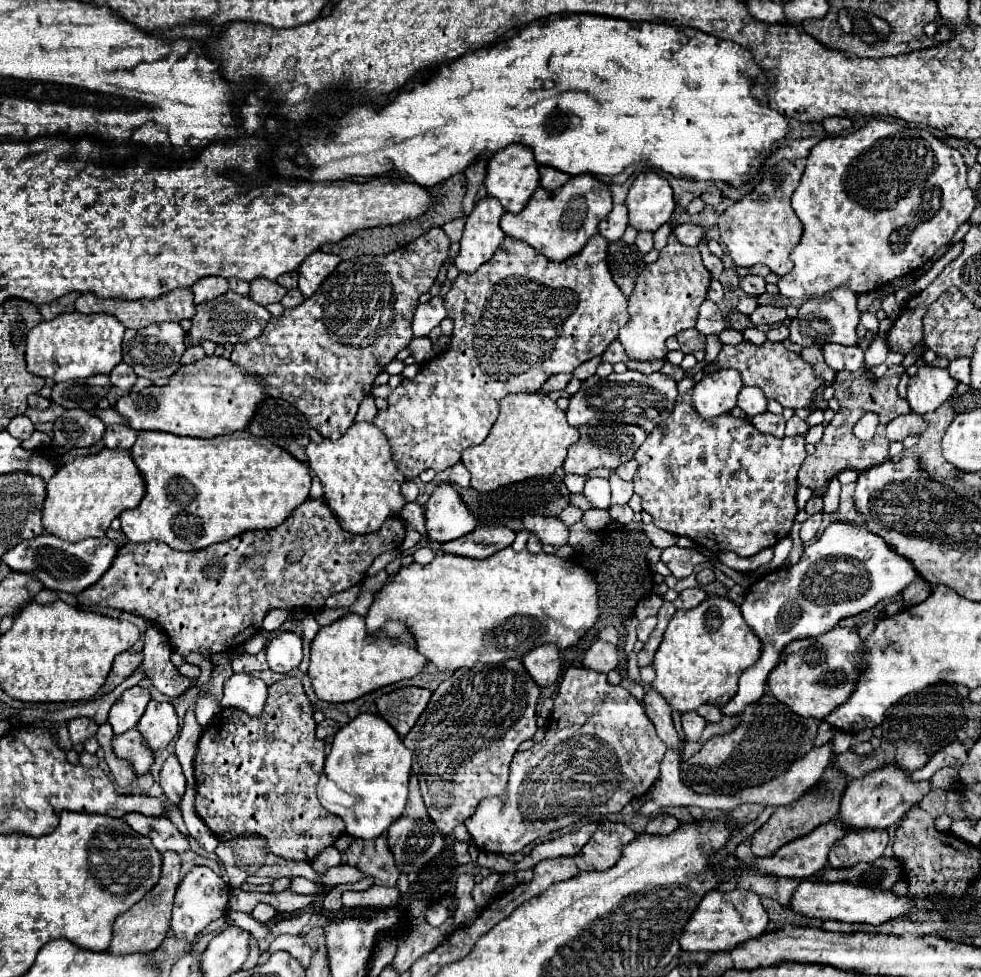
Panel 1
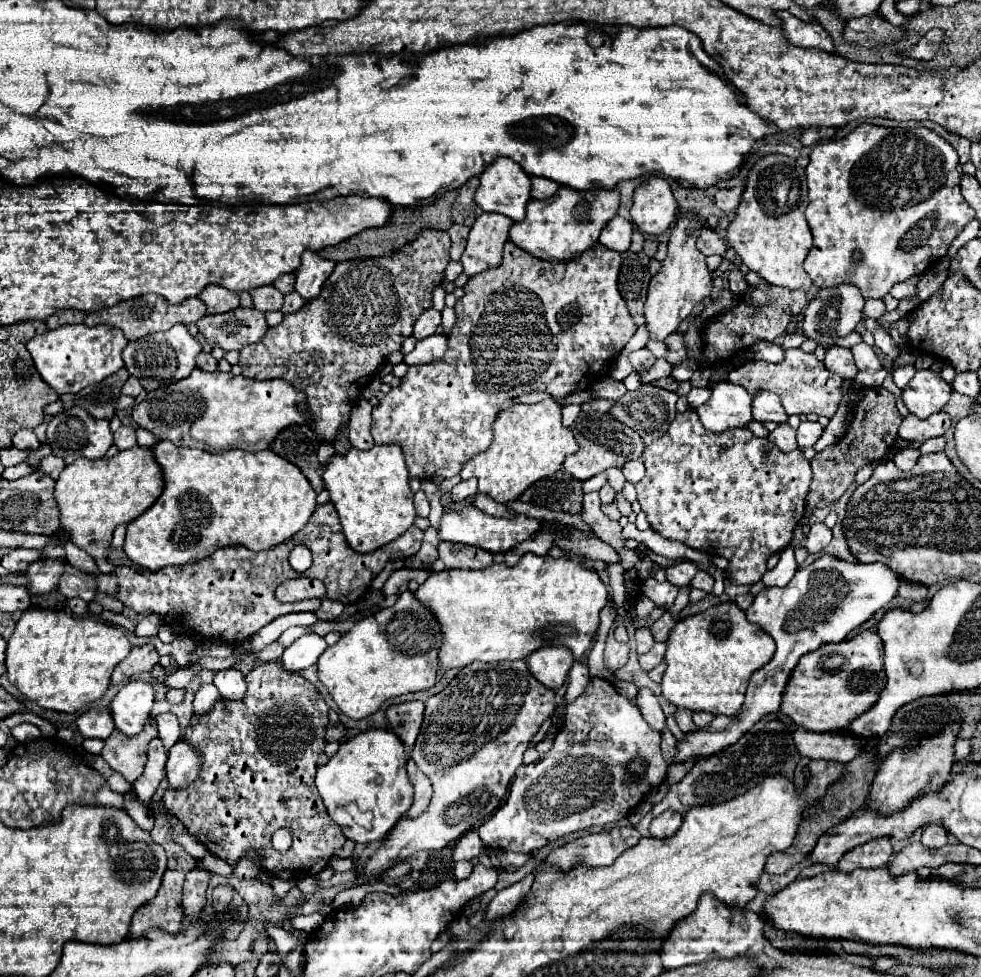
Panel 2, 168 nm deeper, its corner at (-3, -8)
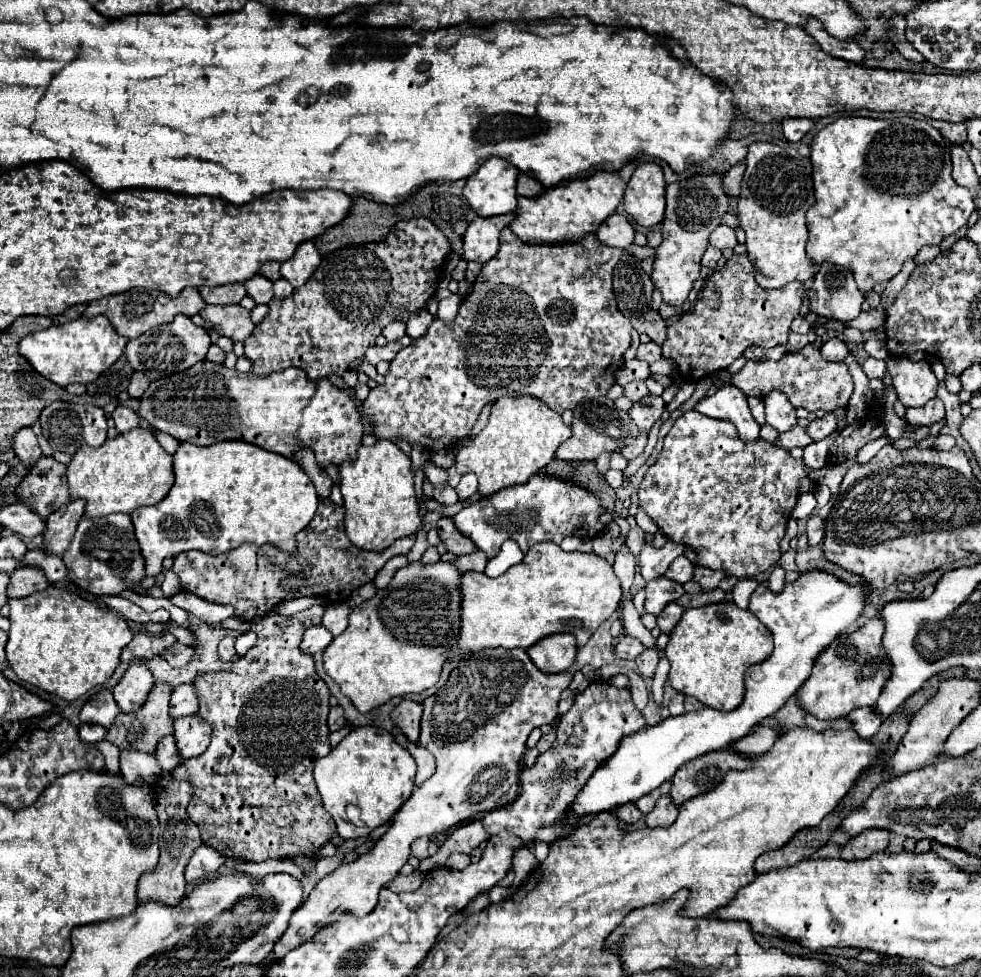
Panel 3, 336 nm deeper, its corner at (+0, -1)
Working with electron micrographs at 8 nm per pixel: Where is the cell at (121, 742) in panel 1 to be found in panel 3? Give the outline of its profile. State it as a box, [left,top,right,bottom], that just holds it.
[155,735,181,773]

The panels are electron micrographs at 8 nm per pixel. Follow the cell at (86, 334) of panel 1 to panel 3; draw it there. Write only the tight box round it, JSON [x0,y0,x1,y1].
[19,315,127,387]

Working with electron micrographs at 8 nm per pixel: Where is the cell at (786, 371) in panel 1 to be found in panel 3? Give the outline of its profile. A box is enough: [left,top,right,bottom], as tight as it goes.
[731,343,853,411]

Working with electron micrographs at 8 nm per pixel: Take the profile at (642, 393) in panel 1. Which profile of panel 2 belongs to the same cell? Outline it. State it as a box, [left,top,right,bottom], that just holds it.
[610,384,678,446]

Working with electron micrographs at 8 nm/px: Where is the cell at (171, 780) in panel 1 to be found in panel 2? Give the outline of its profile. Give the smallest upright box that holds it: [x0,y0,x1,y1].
[166,738,202,788]

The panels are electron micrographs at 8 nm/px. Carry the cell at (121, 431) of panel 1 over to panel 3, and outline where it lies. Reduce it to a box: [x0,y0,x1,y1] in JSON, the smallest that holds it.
[111,405,139,433]

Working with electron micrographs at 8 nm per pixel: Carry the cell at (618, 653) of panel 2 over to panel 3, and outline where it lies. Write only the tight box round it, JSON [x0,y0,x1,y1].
[615,635,645,659]

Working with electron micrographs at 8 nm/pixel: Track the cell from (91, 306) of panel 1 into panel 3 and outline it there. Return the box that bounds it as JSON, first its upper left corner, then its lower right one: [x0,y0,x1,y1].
[83,287,205,339]

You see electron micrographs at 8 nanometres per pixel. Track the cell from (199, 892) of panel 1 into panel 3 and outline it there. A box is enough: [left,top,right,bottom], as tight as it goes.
[185,845,225,883]

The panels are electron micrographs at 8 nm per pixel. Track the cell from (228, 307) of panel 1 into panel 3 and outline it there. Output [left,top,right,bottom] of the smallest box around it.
[199,305,255,341]

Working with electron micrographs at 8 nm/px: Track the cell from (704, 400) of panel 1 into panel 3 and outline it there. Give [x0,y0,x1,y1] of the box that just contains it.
[695,383,761,441]

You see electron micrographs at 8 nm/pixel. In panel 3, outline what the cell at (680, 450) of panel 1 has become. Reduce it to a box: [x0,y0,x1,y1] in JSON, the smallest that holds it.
[637,411,803,579]

